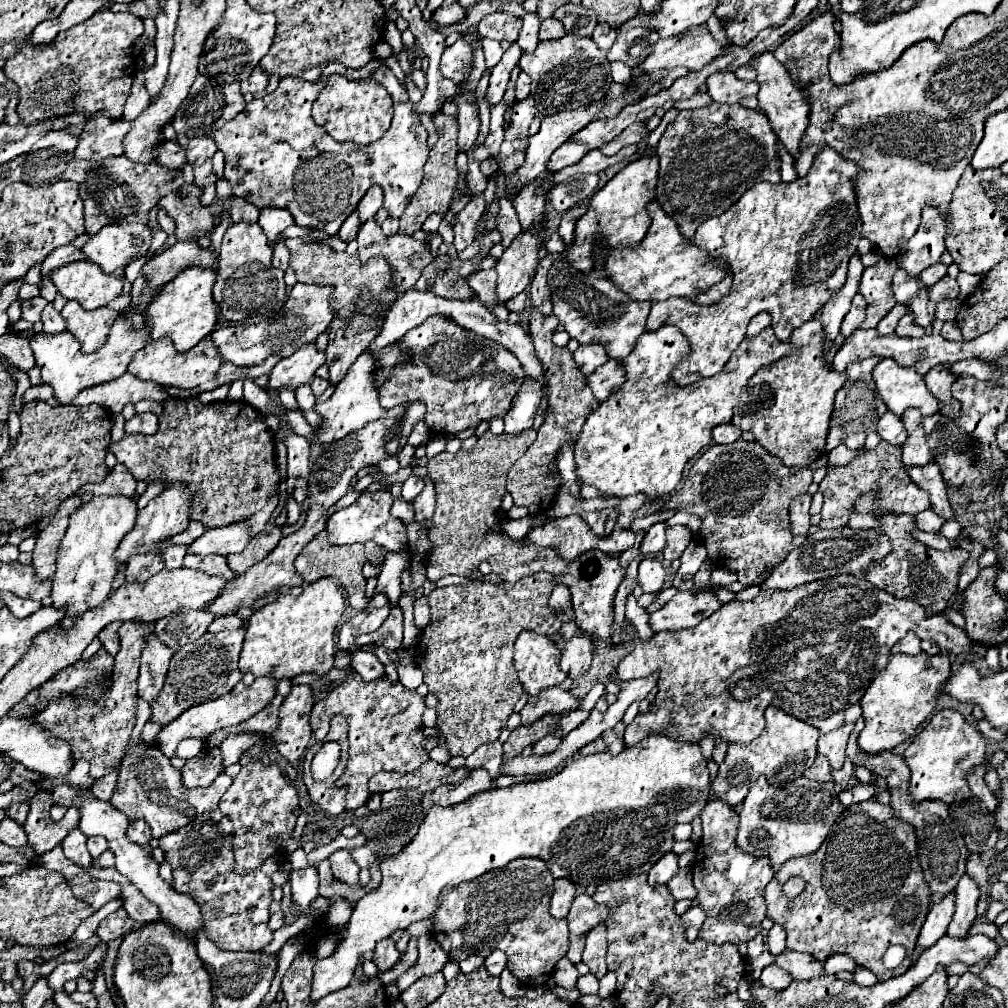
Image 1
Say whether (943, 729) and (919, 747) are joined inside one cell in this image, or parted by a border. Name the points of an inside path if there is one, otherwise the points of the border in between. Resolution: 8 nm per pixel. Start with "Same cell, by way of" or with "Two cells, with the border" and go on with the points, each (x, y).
Same cell, by way of (931, 737)

